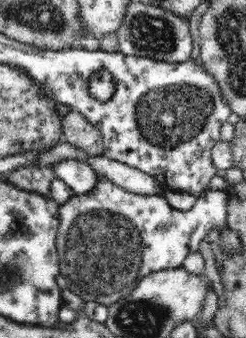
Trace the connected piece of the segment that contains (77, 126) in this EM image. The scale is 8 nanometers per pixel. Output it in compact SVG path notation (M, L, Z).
M71 110L63 117L62 137L79 149L85 150L90 156L101 153L103 143L94 137L97 130L82 114Z

